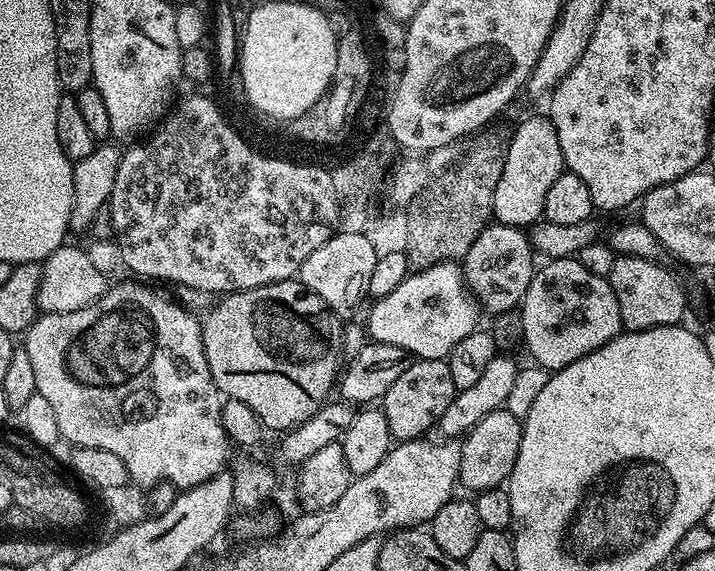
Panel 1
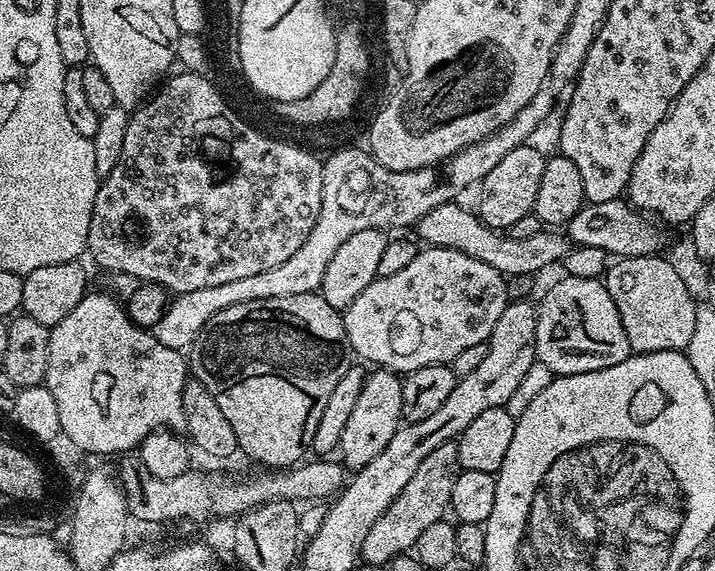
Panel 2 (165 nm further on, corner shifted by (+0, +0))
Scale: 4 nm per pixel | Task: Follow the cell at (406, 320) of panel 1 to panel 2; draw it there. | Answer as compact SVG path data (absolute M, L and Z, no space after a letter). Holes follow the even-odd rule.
M428 246L417 251L414 261L401 272L388 278L377 277L366 286L344 310L343 318L349 347L355 355L387 371L407 374L422 366L451 363L467 347L487 343L508 303L508 283L500 271L461 251Z

